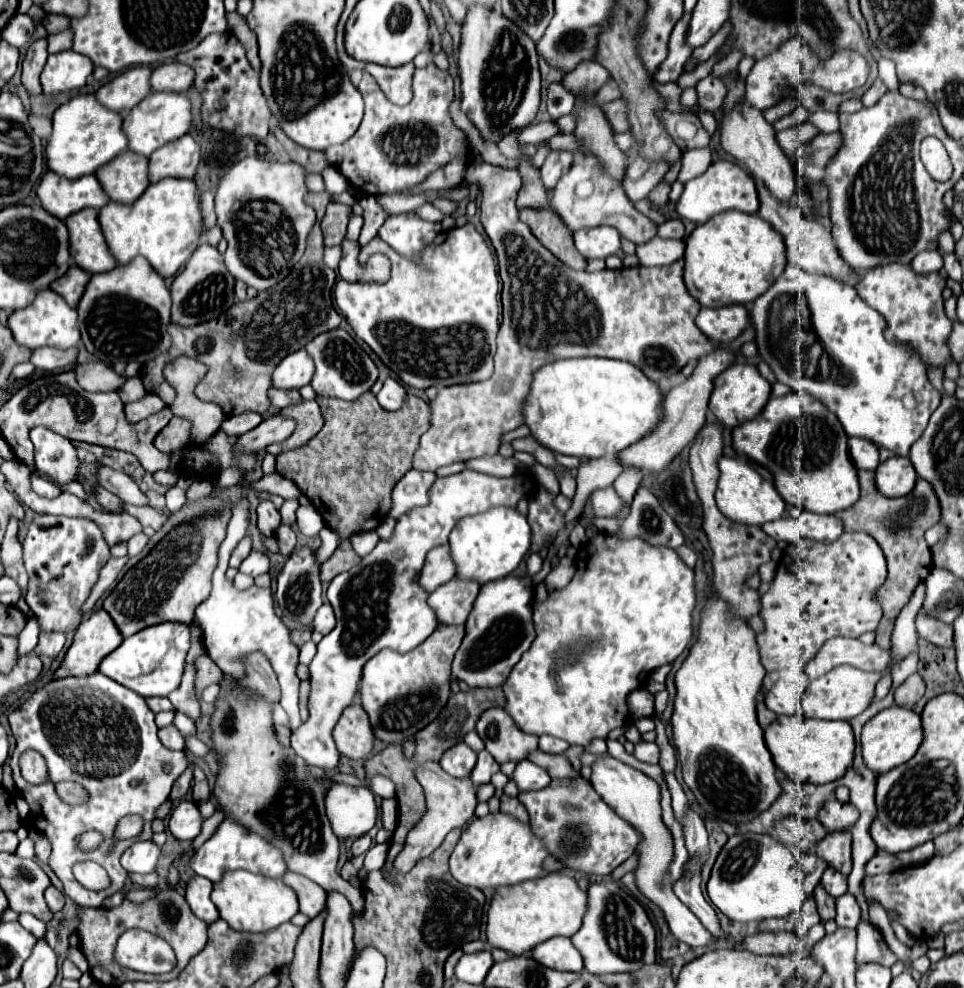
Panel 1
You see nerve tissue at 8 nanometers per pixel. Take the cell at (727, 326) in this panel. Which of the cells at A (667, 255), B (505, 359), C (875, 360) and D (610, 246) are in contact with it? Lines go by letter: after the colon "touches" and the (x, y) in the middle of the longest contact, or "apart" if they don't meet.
A: apart
B: touches (701, 330)
C: touches (749, 316)
D: apart

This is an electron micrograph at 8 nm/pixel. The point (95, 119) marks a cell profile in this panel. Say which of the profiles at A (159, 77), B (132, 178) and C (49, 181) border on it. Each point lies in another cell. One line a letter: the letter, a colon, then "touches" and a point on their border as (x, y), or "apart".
A: apart
B: touches (109, 160)
C: touches (69, 178)

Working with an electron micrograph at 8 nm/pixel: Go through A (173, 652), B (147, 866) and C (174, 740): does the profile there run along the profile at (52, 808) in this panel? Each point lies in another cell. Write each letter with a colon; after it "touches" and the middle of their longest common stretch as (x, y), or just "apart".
A: touches (122, 684)
B: touches (125, 850)
C: touches (164, 743)

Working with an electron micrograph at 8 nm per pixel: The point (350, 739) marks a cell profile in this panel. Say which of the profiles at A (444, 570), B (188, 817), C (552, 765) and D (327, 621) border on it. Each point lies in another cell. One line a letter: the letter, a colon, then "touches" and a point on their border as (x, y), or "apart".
A: apart
B: apart
C: apart
D: apart

